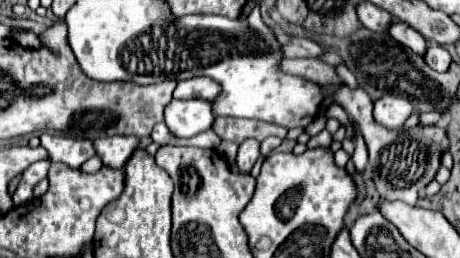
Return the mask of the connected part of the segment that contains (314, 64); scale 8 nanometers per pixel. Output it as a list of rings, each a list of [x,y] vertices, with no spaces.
[[[283,58],[279,66],[281,66],[283,72],[295,74],[295,76],[303,76],[303,78],[307,78],[311,82],[317,82],[317,84],[323,84],[323,82],[337,84],[337,82],[341,82],[337,78],[337,74],[333,72],[333,68],[331,66],[323,66],[323,62],[317,60],[317,58],[299,58],[299,60]]]

